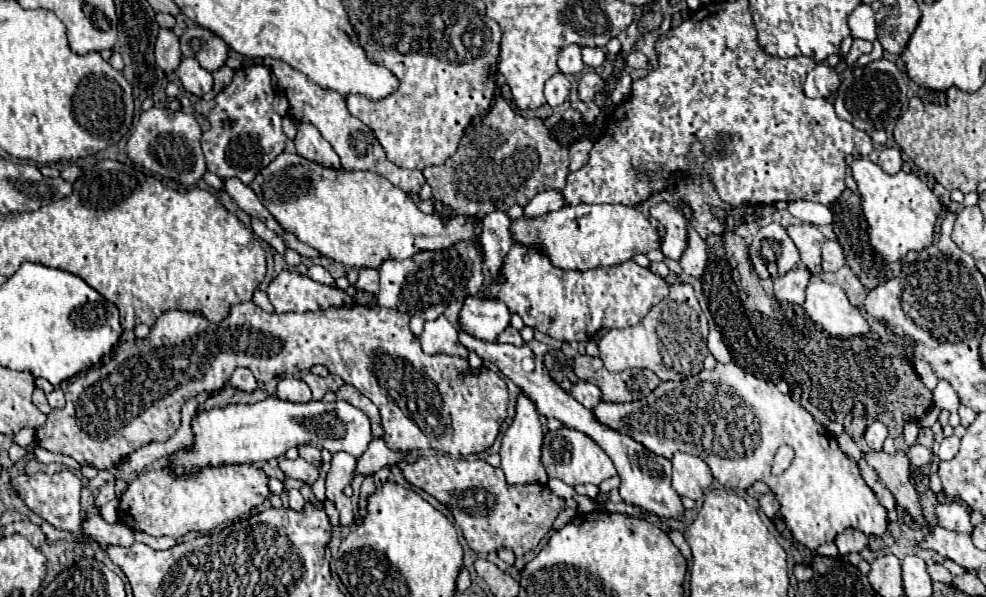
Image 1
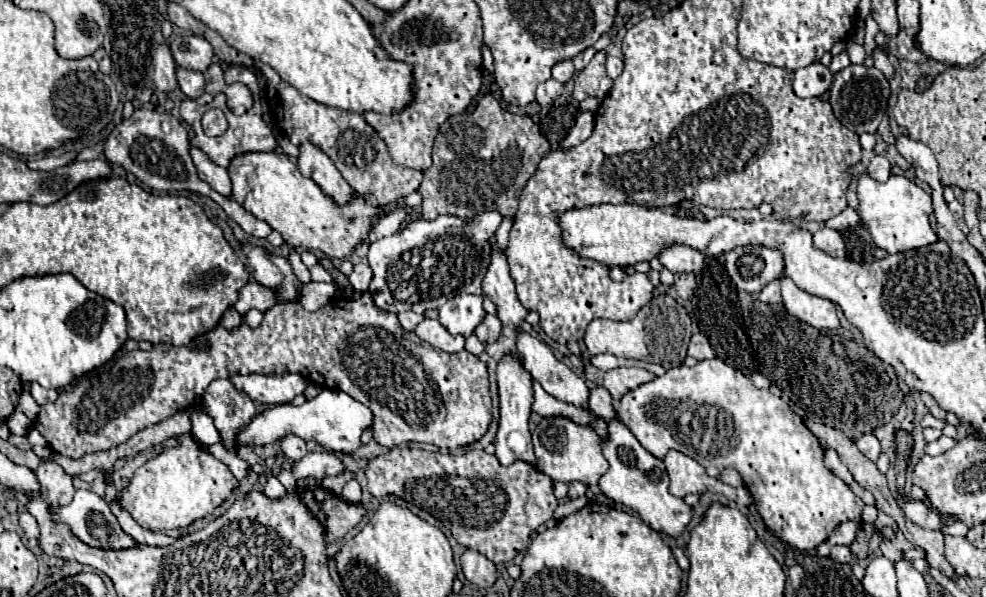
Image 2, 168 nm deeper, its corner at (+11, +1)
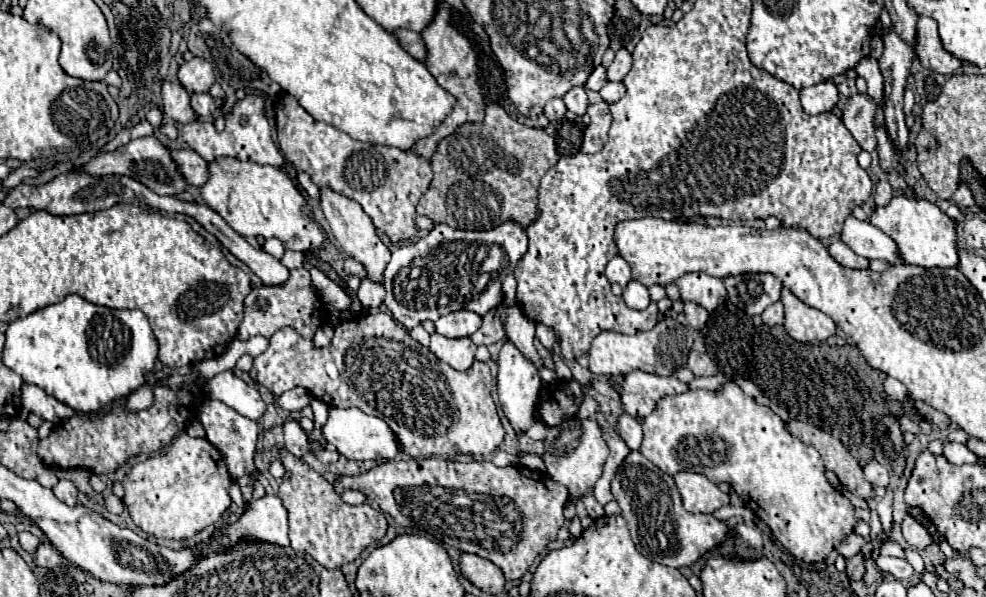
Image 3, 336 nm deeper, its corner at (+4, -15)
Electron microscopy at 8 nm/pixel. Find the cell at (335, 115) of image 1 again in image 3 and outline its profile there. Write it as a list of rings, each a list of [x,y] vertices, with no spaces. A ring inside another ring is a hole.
[[[283,94],[277,108],[277,138],[283,156],[297,170],[307,172],[319,188],[329,186],[359,202],[373,220],[375,228],[385,232],[391,242],[415,236],[415,206],[433,180],[431,166],[423,158],[405,154],[393,146],[353,140],[349,134],[315,120],[291,94]]]

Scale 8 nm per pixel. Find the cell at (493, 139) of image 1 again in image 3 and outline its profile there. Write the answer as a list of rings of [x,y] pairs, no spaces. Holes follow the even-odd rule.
[[[489,104],[485,108],[485,120],[477,124],[463,124],[451,136],[443,138],[431,160],[433,182],[429,190],[417,204],[417,214],[433,220],[435,226],[447,224],[459,230],[489,230],[503,222],[513,220],[527,228],[537,218],[537,188],[543,174],[555,166],[559,154],[555,150],[555,140],[539,128],[529,128],[509,118],[509,114],[499,104]]]

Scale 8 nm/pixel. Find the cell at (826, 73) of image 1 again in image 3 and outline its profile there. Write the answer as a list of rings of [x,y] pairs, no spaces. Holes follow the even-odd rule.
[[[831,80],[801,90],[801,104],[807,114],[821,114],[837,104],[837,86]]]

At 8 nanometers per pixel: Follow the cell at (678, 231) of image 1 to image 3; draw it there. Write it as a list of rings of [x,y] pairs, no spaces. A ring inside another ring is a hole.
[[[703,272],[685,274],[685,276],[677,278],[675,284],[681,292],[681,300],[697,302],[709,312],[713,312],[719,304],[723,304],[725,296],[727,296],[723,280],[709,276],[709,274],[703,274]]]

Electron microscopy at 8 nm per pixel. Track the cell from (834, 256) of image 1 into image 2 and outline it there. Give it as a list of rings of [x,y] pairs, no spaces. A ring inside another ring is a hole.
[[[820,228],[813,234],[813,244],[816,248],[832,254],[832,256],[846,256],[846,244],[840,232],[832,228]]]

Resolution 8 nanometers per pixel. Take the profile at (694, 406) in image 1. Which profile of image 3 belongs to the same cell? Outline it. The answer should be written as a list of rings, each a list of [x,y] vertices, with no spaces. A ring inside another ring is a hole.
[[[725,382],[721,390],[693,390],[677,396],[663,396],[657,402],[657,408],[643,418],[641,426],[641,452],[645,458],[671,476],[687,470],[707,476],[713,484],[731,484],[745,506],[749,506],[755,516],[771,528],[775,540],[803,562],[823,562],[859,522],[849,498],[827,482],[819,452],[793,438],[793,434],[785,428],[785,422],[771,408],[745,396],[735,382]]]

